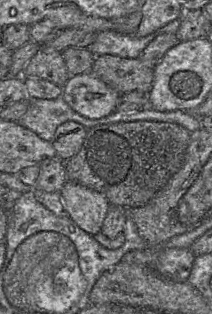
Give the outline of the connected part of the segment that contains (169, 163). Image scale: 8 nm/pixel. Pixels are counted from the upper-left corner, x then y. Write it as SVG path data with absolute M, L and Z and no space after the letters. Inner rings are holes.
M137 120L87 129L80 151L65 161L67 180L102 194L112 206L147 204L183 166L190 132L171 122Z

